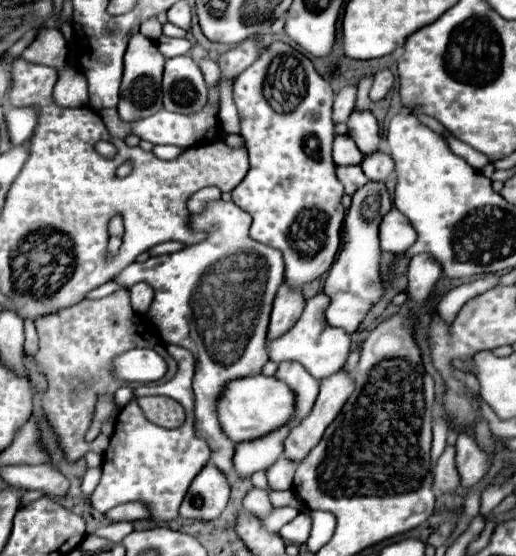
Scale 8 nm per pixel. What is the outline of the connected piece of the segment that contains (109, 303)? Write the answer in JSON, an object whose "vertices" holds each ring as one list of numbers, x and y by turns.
{"vertices":[[120,288,100,300,82,300,74,306,38,316,34,324,40,336,40,350,36,358,48,380,48,390,42,396,42,416,56,434,58,446,68,462,76,462,88,452,102,454,108,446,106,436,98,436,92,442,86,442,84,436,92,424,98,396,112,396,120,386,126,386,126,382,114,380,110,374,114,356,130,348,156,350,168,364,162,383,168,382,178,369,175,360,168,356,158,330,150,322,138,320,138,314,130,306,130,294,126,288]]}

